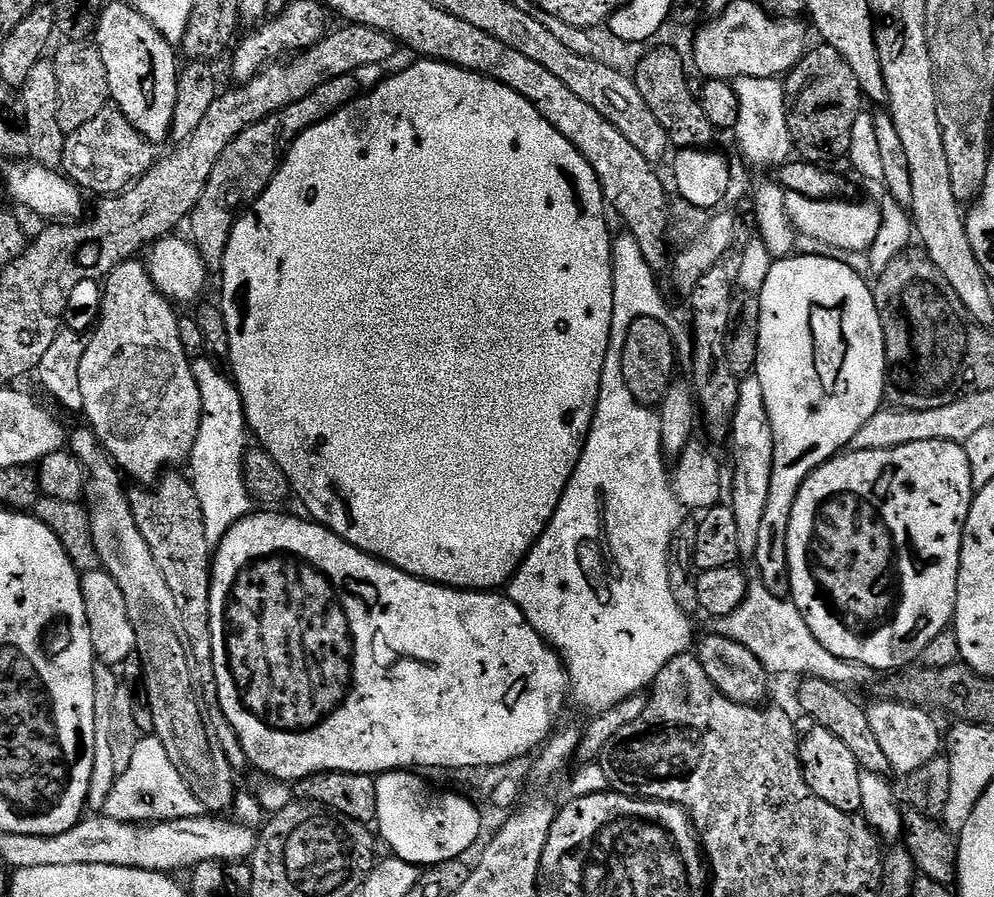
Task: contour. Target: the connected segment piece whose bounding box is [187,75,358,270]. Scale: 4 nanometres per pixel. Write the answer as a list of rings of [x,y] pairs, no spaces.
[[[353,75],[334,78],[318,86],[318,90],[306,94],[306,98],[298,98],[298,102],[254,122],[254,126],[246,126],[246,130],[242,130],[242,134],[238,134],[238,138],[234,138],[234,142],[218,154],[218,162],[214,162],[214,170],[210,170],[206,190],[202,190],[202,198],[198,198],[187,225],[190,243],[196,247],[209,270],[218,270],[224,265],[232,227],[245,209],[264,193],[292,143],[306,130],[327,120],[339,108],[351,104],[357,96],[358,87]]]

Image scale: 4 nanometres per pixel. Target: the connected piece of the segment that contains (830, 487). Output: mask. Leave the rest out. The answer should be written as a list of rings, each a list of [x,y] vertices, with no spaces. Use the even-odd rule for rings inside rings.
[[[924,441],[924,442],[910,442],[910,443],[909,443],[909,444],[908,444],[908,445],[902,445],[902,446],[898,446],[898,447],[897,447],[897,448],[894,448],[894,449],[878,449],[878,450],[872,450],[872,449],[866,449],[866,448],[864,448],[864,449],[862,449],[862,450],[860,450],[860,451],[853,451],[853,450],[848,450],[848,451],[845,451],[845,452],[844,452],[844,453],[843,453],[843,454],[841,454],[841,455],[839,455],[839,456],[833,456],[833,457],[832,457],[832,459],[831,459],[831,460],[828,460],[828,461],[827,461],[827,462],[825,462],[825,464],[823,464],[823,465],[822,465],[822,467],[821,467],[821,468],[819,468],[819,469],[818,469],[818,470],[814,470],[814,471],[813,471],[813,472],[811,472],[811,474],[810,474],[810,475],[809,475],[809,476],[808,476],[808,477],[807,477],[807,478],[806,478],[806,482],[805,482],[805,483],[804,483],[804,485],[802,485],[802,486],[801,486],[801,488],[800,488],[800,493],[799,493],[799,494],[798,494],[798,498],[797,498],[797,499],[796,499],[796,501],[795,501],[795,502],[794,502],[794,514],[790,514],[790,538],[789,538],[789,539],[788,539],[788,591],[789,591],[789,593],[790,593],[790,599],[791,599],[791,601],[792,601],[792,603],[793,603],[793,604],[795,604],[795,606],[796,606],[796,608],[797,608],[797,609],[798,609],[798,610],[799,610],[799,612],[800,612],[800,613],[801,613],[801,614],[802,614],[802,618],[803,618],[803,619],[804,619],[804,621],[805,621],[805,622],[806,622],[806,626],[810,626],[810,634],[814,634],[814,638],[818,638],[818,642],[819,642],[819,643],[820,643],[820,644],[821,644],[821,645],[822,645],[822,646],[823,646],[823,647],[824,647],[824,649],[825,649],[825,650],[826,650],[826,651],[828,651],[828,652],[829,652],[829,653],[830,653],[830,654],[834,654],[834,655],[835,655],[835,656],[836,656],[836,657],[838,657],[838,659],[840,659],[840,660],[846,660],[846,661],[848,661],[848,663],[850,663],[850,664],[861,664],[861,665],[862,665],[862,666],[866,666],[866,667],[867,667],[867,668],[873,668],[873,669],[874,669],[874,670],[875,670],[875,672],[877,672],[877,674],[892,674],[892,673],[895,673],[895,672],[896,672],[896,671],[897,671],[897,670],[903,670],[903,669],[906,669],[906,668],[908,668],[908,667],[909,667],[909,666],[912,666],[912,665],[915,665],[915,664],[916,664],[916,663],[917,663],[917,661],[919,661],[919,660],[916,660],[916,659],[918,659],[918,658],[919,658],[919,656],[920,656],[920,655],[922,655],[922,654],[923,654],[923,652],[924,652],[924,651],[926,651],[926,650],[927,650],[927,648],[928,648],[928,647],[930,647],[930,646],[931,646],[931,644],[932,644],[932,643],[934,643],[934,642],[935,642],[935,640],[936,640],[936,639],[938,639],[938,638],[939,638],[939,636],[940,636],[940,635],[942,635],[942,634],[943,634],[943,632],[944,632],[944,627],[946,627],[946,626],[947,626],[947,624],[948,624],[948,627],[949,627],[949,625],[951,625],[951,624],[952,624],[952,623],[953,623],[953,620],[954,620],[954,613],[955,613],[955,611],[956,611],[956,591],[957,591],[957,590],[958,590],[958,570],[959,570],[959,569],[960,569],[960,551],[961,551],[961,550],[962,550],[962,538],[963,538],[963,537],[964,537],[964,527],[965,527],[965,526],[966,526],[966,518],[967,518],[967,517],[968,517],[968,515],[969,515],[969,514],[970,514],[970,506],[971,506],[971,505],[972,505],[972,498],[973,498],[973,495],[974,495],[974,489],[973,489],[973,487],[972,487],[972,475],[971,475],[971,474],[970,474],[970,462],[969,462],[969,461],[968,461],[968,459],[967,459],[967,458],[966,458],[966,450],[965,450],[965,449],[964,449],[964,446],[963,446],[963,444],[956,444],[956,443],[955,443],[955,442],[954,442],[954,441]],[[844,618],[858,618],[858,640],[860,640],[860,644],[858,644],[858,640],[856,640],[856,638],[854,638],[854,636],[850,636],[850,634],[848,634],[848,632],[844,632],[844,628],[842,628],[842,626],[840,626],[840,624],[842,624],[842,620],[844,620]]]

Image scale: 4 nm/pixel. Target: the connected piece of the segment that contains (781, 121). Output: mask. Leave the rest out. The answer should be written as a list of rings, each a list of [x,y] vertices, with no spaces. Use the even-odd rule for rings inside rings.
[[[775,76],[770,78],[738,78],[731,81],[734,94],[738,94],[738,122],[734,129],[740,152],[760,168],[779,169],[789,163],[794,145],[788,129],[789,101],[784,101],[784,88]]]

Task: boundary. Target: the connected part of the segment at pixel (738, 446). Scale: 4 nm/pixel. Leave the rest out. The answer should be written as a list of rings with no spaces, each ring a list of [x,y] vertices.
[[[754,374],[740,380],[738,406],[734,410],[730,445],[732,444],[732,501],[734,526],[738,526],[738,550],[741,557],[751,558],[758,546],[758,529],[766,511],[766,498],[770,498],[770,474],[774,466],[774,434],[762,398],[762,382]]]

